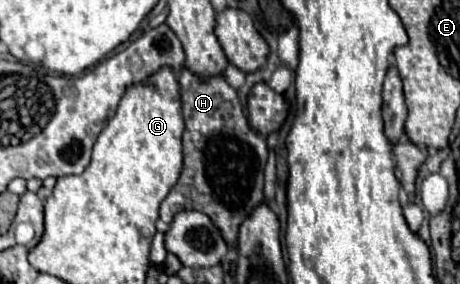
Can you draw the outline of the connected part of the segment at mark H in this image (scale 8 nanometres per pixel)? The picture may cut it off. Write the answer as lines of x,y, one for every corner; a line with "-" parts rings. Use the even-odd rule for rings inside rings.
183,70
179,78
181,100
183,100
183,116
185,116
185,132
183,132
183,172
177,184
171,188
167,198
161,204
161,220
171,222
171,218
185,210
195,208
211,218
211,222
221,230
221,236
229,246
237,246
237,230
249,214
261,206
263,202
263,170
267,162
267,144
247,122
243,108
239,104
237,92
225,82
223,76
199,80
189,70

